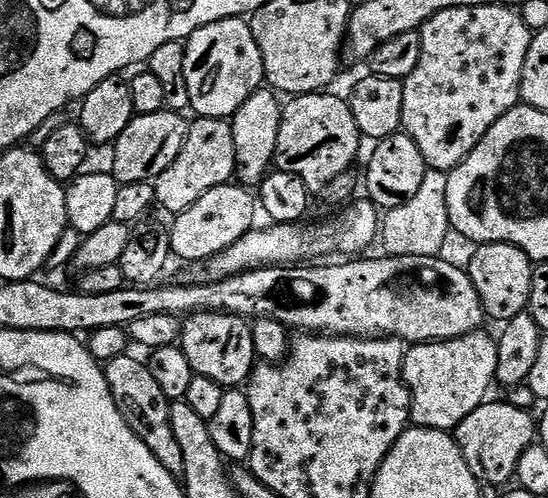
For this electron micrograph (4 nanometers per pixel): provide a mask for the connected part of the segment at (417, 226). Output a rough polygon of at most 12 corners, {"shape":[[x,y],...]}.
{"shape":[[429,168],[385,212],[389,256],[439,256],[450,235],[448,174]]}

